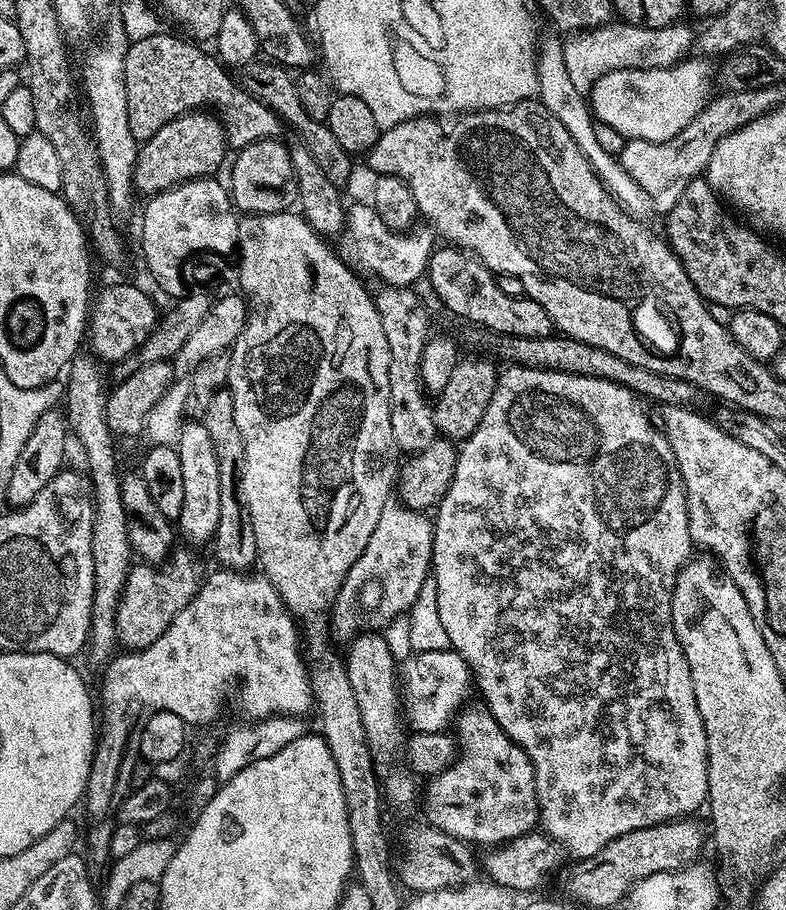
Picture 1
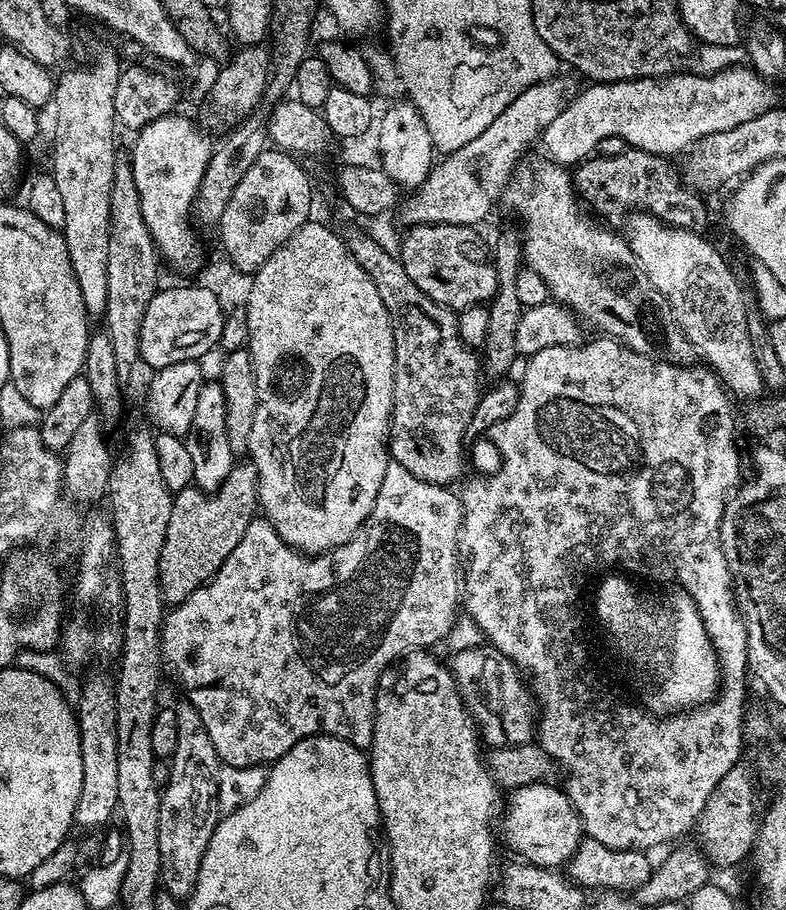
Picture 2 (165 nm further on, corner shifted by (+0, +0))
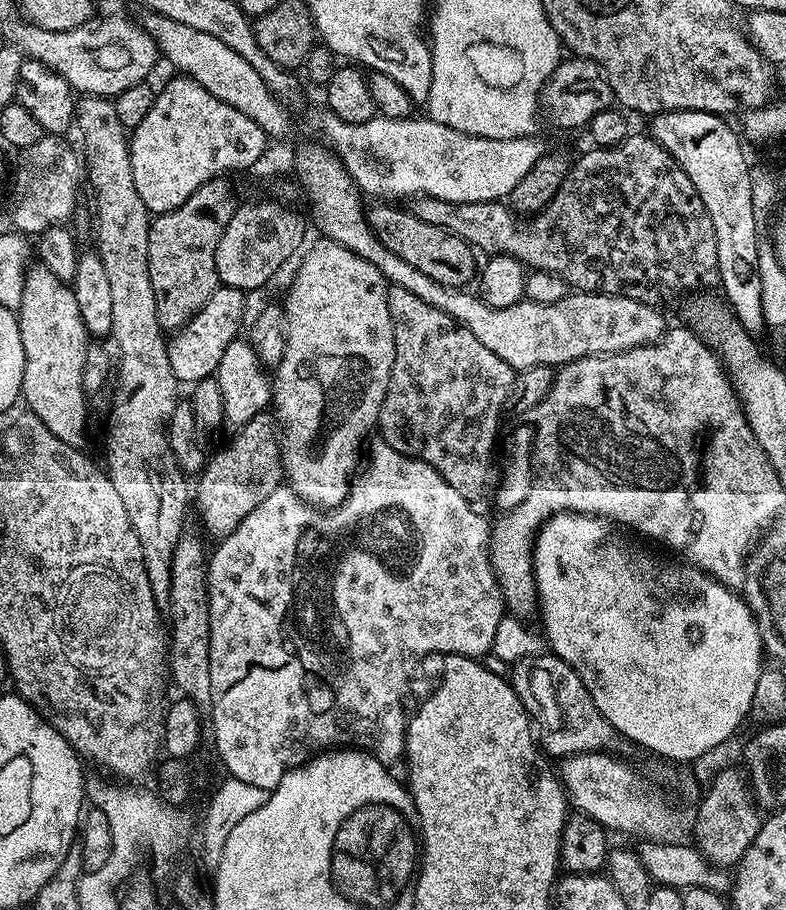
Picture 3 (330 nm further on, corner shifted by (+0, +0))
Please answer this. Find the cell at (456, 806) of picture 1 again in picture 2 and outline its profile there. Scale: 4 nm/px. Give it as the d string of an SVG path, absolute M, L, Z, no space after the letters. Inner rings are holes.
M541 782L511 789L507 796L508 805L505 808L503 805L498 820L498 836L503 847L505 844L520 855L517 857L521 861L539 868L556 870L567 865L584 836L580 815L574 810L567 791L563 787L555 788L552 782Z

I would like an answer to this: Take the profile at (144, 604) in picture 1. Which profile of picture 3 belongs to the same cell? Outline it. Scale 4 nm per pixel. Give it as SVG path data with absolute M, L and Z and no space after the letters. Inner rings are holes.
M261 414L255 416L250 422L239 425L235 429L236 437L225 446L221 452L216 452L207 457L204 469L200 472L194 484L194 508L200 511L200 520L204 528L215 538L228 536L239 526L254 510L254 506L260 503L274 491L281 483L282 469L280 467L280 441L274 427L274 420L271 415Z

